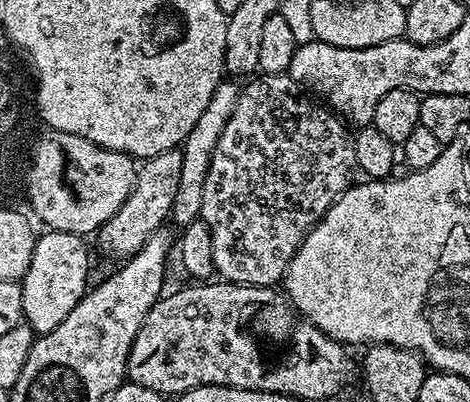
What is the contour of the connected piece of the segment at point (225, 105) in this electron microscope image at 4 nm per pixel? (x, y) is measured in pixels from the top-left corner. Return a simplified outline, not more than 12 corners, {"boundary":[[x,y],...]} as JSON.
{"boundary":[[222,81],[183,141],[170,216],[200,218],[210,157],[238,105],[239,82]]}

